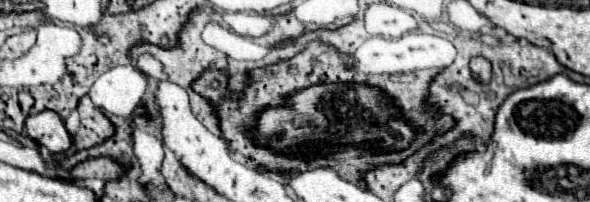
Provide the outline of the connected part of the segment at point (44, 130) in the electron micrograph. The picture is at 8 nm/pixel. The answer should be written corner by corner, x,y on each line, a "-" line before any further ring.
45,110
35,116
27,116
25,130
35,142
45,146
51,154
65,152
71,146
71,136
67,134
61,118
53,114
53,110

